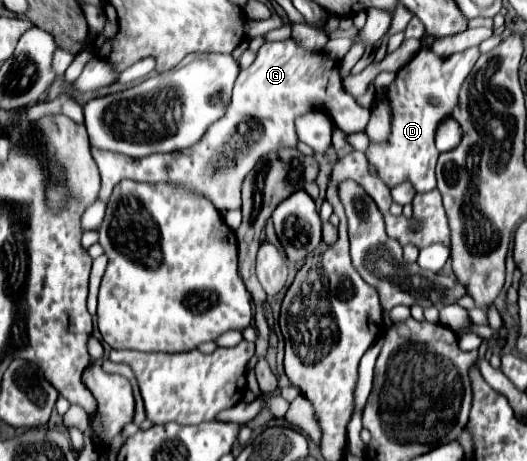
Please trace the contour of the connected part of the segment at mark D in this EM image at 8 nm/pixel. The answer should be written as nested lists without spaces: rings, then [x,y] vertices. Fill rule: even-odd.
[[[421,47],[417,55],[397,71],[395,81],[387,89],[387,103],[391,107],[389,137],[385,143],[369,143],[365,151],[367,161],[375,167],[377,175],[389,187],[395,187],[401,181],[409,179],[415,185],[417,193],[435,189],[435,163],[439,157],[439,151],[435,147],[435,131],[439,123],[451,117],[453,109],[459,105],[459,89],[477,59],[479,47],[469,47],[449,57],[439,57],[431,47]],[[431,97],[439,99],[439,105],[433,105],[429,101]]]

